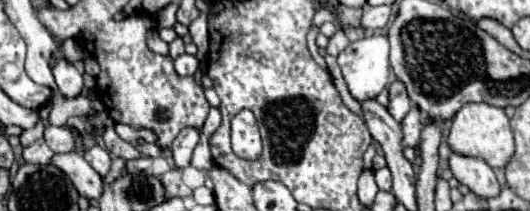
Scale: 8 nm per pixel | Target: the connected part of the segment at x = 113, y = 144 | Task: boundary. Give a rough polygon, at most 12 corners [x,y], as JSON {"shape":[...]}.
{"shape":[[114,129],[102,137],[110,153],[122,159],[140,159],[134,145],[120,139]]}

